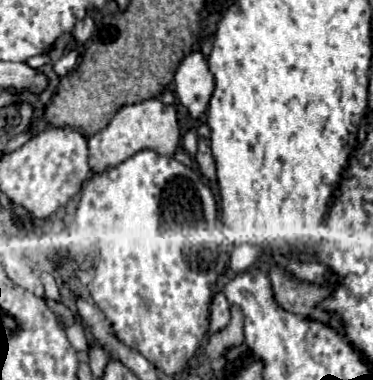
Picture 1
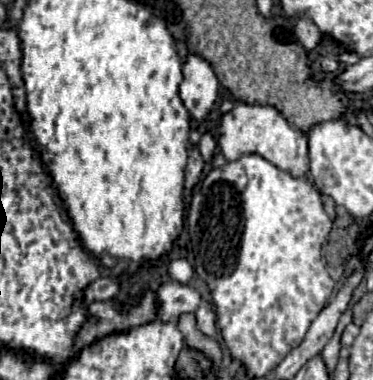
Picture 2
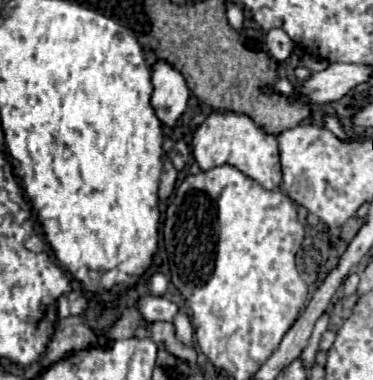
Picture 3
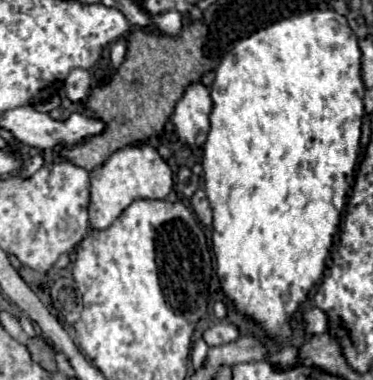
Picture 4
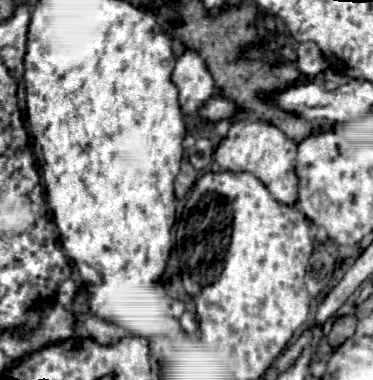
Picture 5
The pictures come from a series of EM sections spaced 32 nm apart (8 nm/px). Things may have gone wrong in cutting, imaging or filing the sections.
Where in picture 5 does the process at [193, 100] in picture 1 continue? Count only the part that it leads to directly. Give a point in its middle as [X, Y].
[191, 75]

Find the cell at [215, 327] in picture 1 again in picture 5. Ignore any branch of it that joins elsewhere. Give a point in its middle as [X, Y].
[188, 325]

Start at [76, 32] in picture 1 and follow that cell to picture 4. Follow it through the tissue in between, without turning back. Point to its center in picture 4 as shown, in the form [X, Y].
[76, 85]

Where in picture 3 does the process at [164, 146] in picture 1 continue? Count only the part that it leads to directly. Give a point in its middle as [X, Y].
[230, 139]

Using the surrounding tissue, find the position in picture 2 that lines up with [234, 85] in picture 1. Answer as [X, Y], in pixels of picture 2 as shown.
[159, 96]

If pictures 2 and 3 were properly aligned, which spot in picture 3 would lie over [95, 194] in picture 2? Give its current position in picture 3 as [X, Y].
[68, 207]

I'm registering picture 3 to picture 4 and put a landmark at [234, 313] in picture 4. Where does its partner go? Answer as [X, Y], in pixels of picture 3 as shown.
[147, 289]

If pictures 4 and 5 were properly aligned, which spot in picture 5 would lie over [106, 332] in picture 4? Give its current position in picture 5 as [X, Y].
[279, 305]

